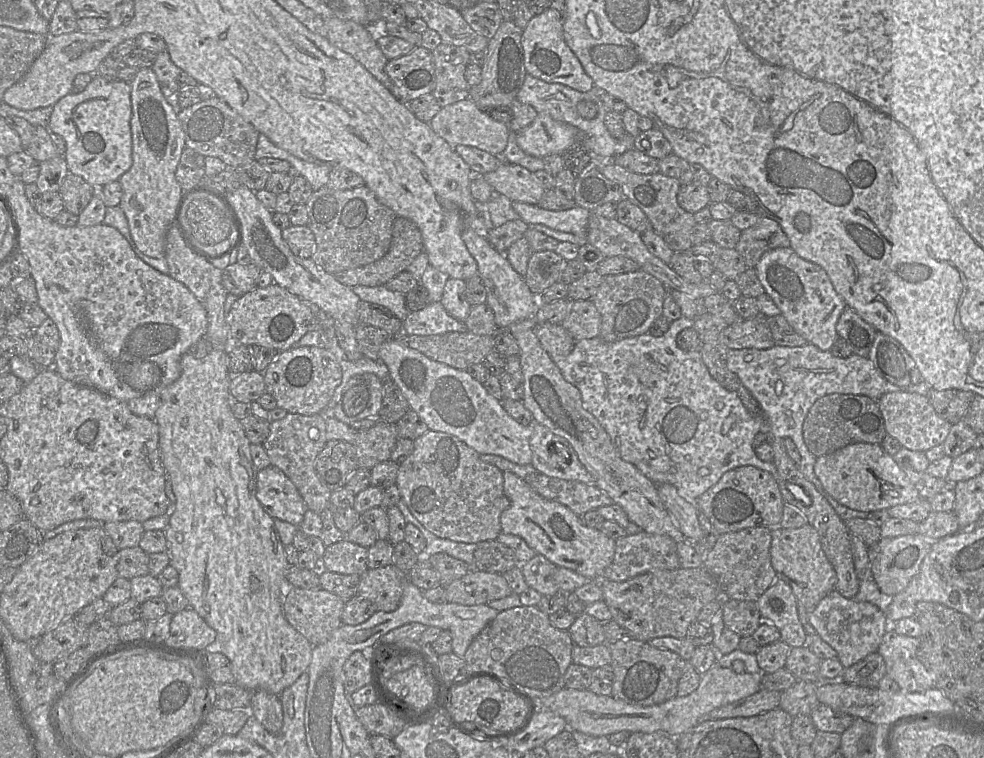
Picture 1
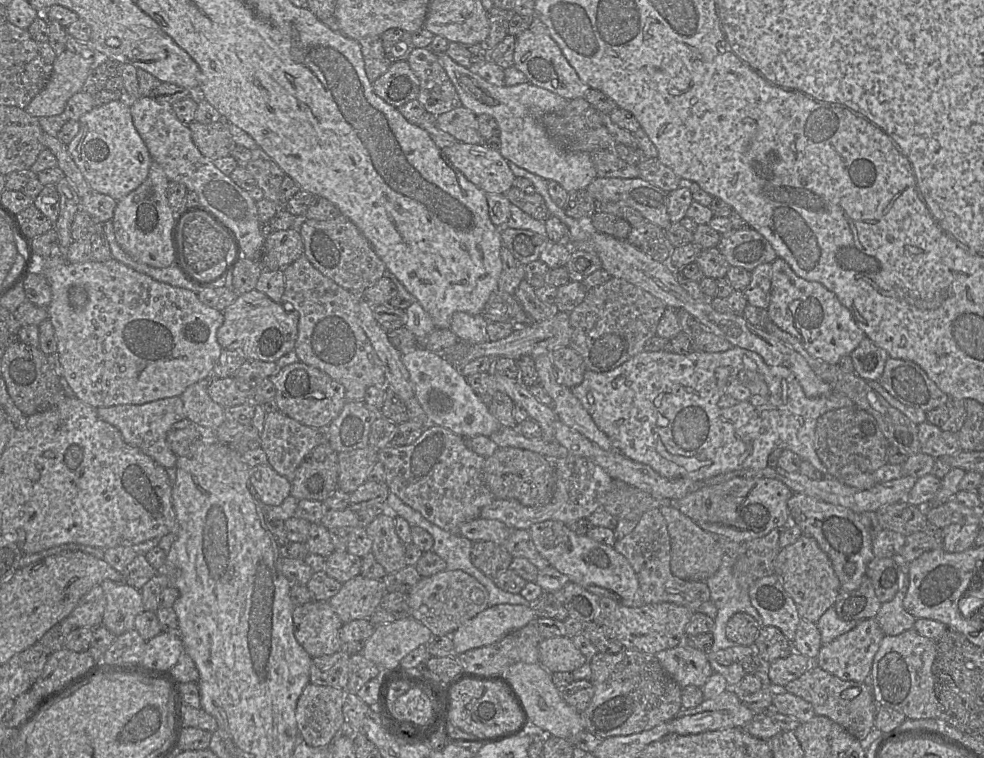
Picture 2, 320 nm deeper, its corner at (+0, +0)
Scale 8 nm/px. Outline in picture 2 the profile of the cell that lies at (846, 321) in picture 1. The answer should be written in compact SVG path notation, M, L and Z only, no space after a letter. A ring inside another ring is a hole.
M867 336L862 339L850 356L854 365L854 373L865 381L879 380L889 357L884 349L876 346Z

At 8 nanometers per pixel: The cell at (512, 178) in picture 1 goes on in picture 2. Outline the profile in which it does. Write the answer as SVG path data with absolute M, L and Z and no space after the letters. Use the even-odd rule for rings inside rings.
M457 141L442 149L451 163L477 188L490 194L504 194L513 187L516 176L508 161L484 143Z

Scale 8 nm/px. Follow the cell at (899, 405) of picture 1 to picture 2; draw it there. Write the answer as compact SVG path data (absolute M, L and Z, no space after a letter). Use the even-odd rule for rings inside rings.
M928 421L918 425L918 439L920 452L934 459L949 457L960 451L958 436L955 433L943 431Z

